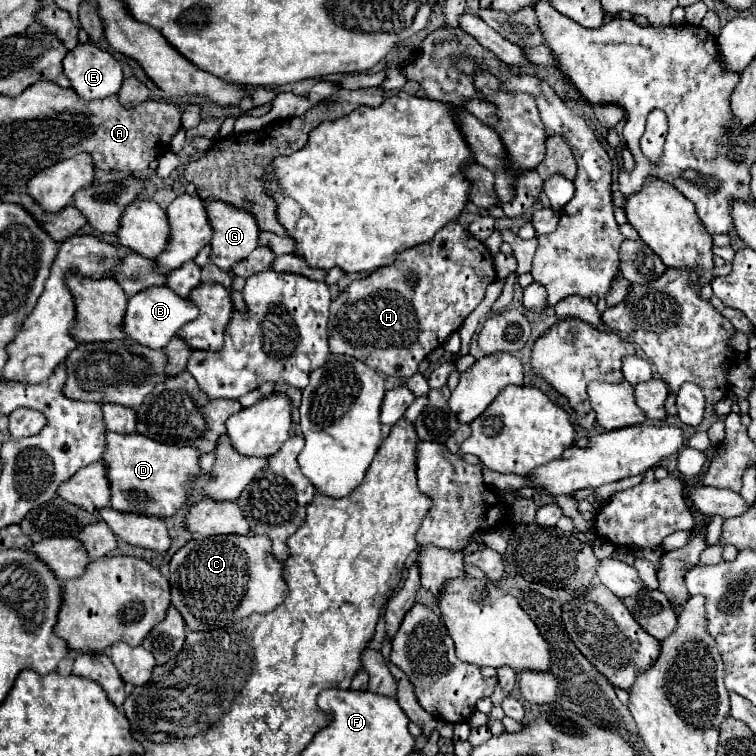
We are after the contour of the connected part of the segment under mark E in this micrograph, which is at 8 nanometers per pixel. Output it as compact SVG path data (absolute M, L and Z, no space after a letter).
M92 42L78 44L66 54L64 74L84 100L104 100L118 94L124 80L118 60Z

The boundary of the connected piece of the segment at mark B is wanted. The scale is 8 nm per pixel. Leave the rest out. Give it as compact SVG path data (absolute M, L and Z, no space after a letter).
M156 286L156 288L146 288L144 292L138 292L136 296L130 298L128 302L128 310L124 316L124 330L128 334L128 338L148 346L148 348L164 348L172 336L178 334L178 330L196 320L198 316L198 308L194 304L190 304L188 298L176 296L176 292L172 292L168 286Z

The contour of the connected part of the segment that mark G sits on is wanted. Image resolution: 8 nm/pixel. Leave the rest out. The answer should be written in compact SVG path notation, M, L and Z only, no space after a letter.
M208 202L208 218L212 220L212 262L230 272L240 260L248 258L250 252L258 246L260 228L250 212L242 208L232 208L224 202Z

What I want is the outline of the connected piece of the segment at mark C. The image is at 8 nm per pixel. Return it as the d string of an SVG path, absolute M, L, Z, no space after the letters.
M228 534L188 540L170 558L172 604L182 614L188 630L216 630L246 616L274 610L288 586L284 584L284 562L272 556L272 540L256 534Z

